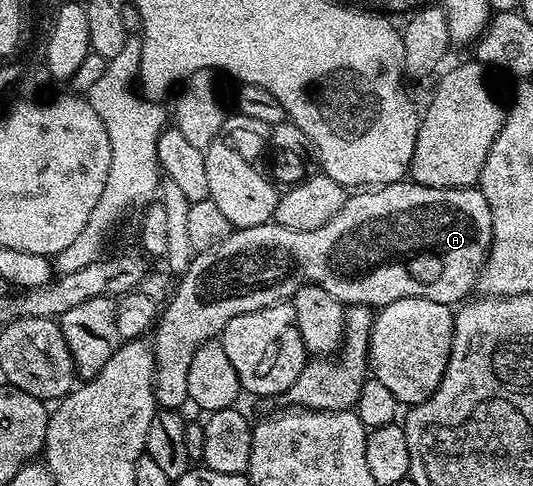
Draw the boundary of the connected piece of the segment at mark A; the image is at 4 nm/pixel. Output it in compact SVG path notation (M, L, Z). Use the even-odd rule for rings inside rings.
M403 179L383 185L381 187L370 187L365 191L358 191L355 195L347 196L344 207L324 227L316 227L316 231L292 231L288 227L277 223L267 223L248 227L247 229L234 229L220 247L212 247L203 253L195 253L190 265L185 273L177 278L172 292L161 310L160 316L152 330L152 348L154 350L154 400L161 408L177 409L183 408L182 404L188 401L188 367L192 364L192 355L204 343L215 340L221 334L222 328L236 315L244 315L248 311L260 311L269 305L286 303L293 298L296 290L302 285L319 285L328 291L336 300L341 301L343 306L369 305L371 307L381 307L388 303L396 303L396 299L432 299L432 303L444 303L451 307L465 302L471 296L470 292L475 292L478 284L478 277L482 273L482 264L486 262L487 255L490 254L490 244L494 236L492 235L492 211L488 207L488 199L484 199L481 188L467 187L464 189L441 189L440 187L424 187L417 185L415 181Z

